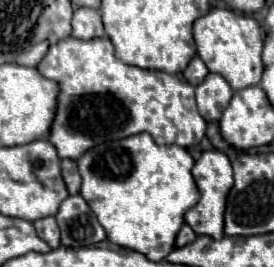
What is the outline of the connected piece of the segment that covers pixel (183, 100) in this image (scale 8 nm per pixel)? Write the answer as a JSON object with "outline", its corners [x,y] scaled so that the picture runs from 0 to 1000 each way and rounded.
{"outline":[[[277,139],[226,146],[219,161],[190,169],[175,206],[146,228],[139,266],[168,296],[197,296],[219,318],[212,356],[212,408],[182,491],[182,536],[204,551],[226,596],[285,596],[307,566],[409,521],[453,521],[496,498],[547,498],[577,543],[657,543],[701,551],[723,543],[752,498],[752,453],[730,438],[708,371],[708,326],[650,273],[620,281],[599,266],[526,266],[511,251],[482,251],[445,236],[423,199],[416,169],[394,139],[299,154]]]}

